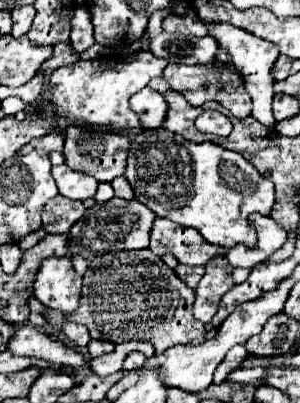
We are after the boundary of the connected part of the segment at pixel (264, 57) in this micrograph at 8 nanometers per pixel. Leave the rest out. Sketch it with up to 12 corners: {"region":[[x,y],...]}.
{"region":[[232,24],[208,26],[244,76],[252,116],[274,128],[278,46]]}

